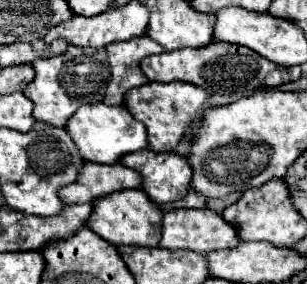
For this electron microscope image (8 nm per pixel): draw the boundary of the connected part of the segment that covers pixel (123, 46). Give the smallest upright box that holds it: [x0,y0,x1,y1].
[105,35,163,105]

